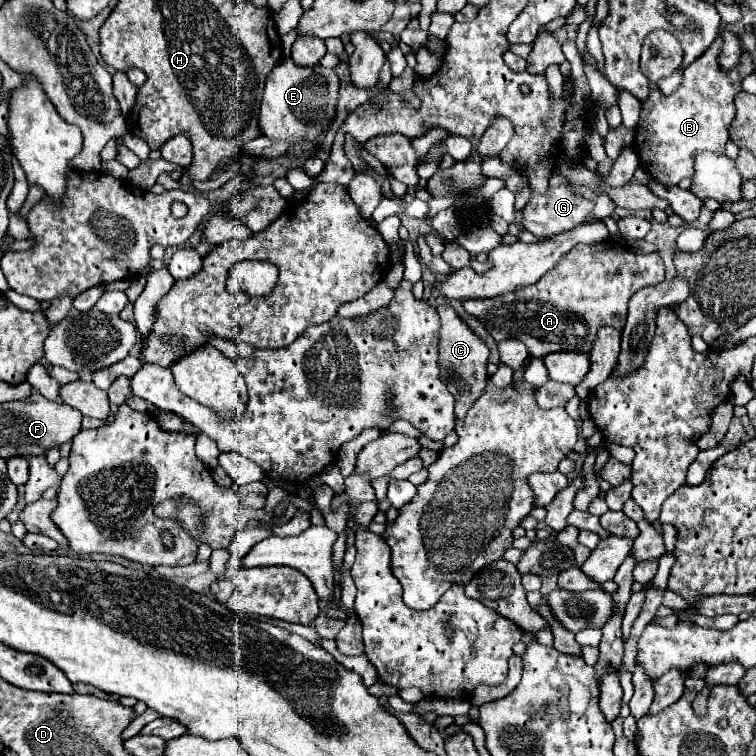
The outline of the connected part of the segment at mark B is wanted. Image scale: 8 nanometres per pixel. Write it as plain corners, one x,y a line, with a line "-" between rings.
720,37
706,49
706,53
700,57
700,59
696,59
692,65
688,65
686,69
684,69
684,79
682,79
682,85
674,91
674,93
670,93
670,95
658,95
658,87
656,85
652,85
652,93
650,93
650,97
648,97
648,101
642,101
642,111
640,111
640,123
636,125
636,137
634,137
634,147
636,147
636,153
640,155
640,161
642,161
642,165
644,165
644,169
656,179
656,181
660,181
660,183
664,183
664,185
678,185
678,181
680,179
684,179
684,177
692,177
692,173
694,173
694,169
692,169
692,153
694,151
714,151
714,153
724,153
724,145
726,145
726,141
728,141
728,131
730,131
730,125
732,125
732,119
734,119
734,115
736,115
736,107
734,107
734,97
736,97
736,93
740,93
742,91
742,87
740,87
740,81
746,77
746,75
750,75
752,71
754,71
754,67
752,67
752,61
748,59
748,55
746,55
746,49
744,49
744,55
742,55
742,61
740,61
740,65
738,67
734,67
730,73
722,73
720,71
720,67
718,67
718,61
716,61
716,57
718,57
718,51
720,51
720,45
722,45
722,41
720,41

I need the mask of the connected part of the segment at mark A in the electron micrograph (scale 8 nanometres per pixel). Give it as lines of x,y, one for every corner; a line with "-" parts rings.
612,239
596,245
576,245
570,253
564,255
556,269
550,269
538,283
518,287
512,293
504,293
488,299
466,299
464,309
474,315
494,337
496,343
504,339
518,339
528,347
530,357
544,359
548,353
556,351
578,351
588,353
596,339
596,331
604,325
622,329
628,313
630,297
650,285
664,281
664,263
658,253
636,255
626,245
620,245

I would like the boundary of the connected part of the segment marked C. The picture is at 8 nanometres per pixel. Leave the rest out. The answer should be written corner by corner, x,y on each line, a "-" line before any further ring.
446,305
438,307
438,315
442,321
440,333
438,333
438,365
440,365
440,373
442,373
442,381
446,383
448,391
454,395
456,399
456,417
462,419
466,415
466,411
474,405
476,397
480,397
484,393
486,381
488,381
488,373
486,373
486,363
488,363
488,347
486,343
458,317
458,313

